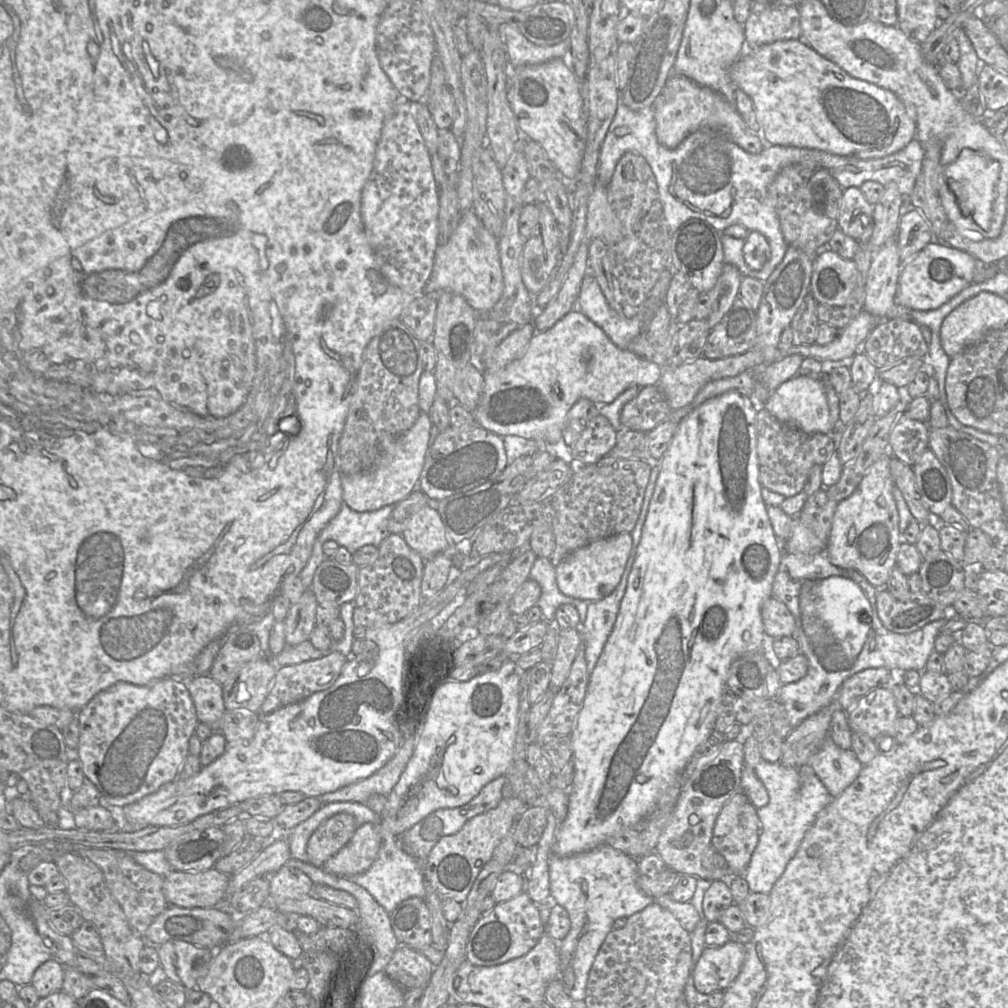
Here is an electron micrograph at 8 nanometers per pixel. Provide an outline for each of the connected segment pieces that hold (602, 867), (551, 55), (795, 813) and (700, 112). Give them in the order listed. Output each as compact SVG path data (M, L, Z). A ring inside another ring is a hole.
M606 843L594 849L567 857L554 854L550 855L549 883L551 900L553 903L559 904L567 910L571 921L571 928L567 936L562 941L556 941L559 948L561 979L569 997L576 1005L584 1005L590 970L606 936L613 930L612 925L616 919L630 917L652 903L657 903L669 910L689 933L695 929L702 918L700 909L695 902L677 902L670 896L670 893L659 897L651 897L641 892L636 883L638 859L614 849Z
M503 24L499 30L507 46L509 63L514 68L563 59L569 48L569 44L563 42L552 46L537 45L529 41L515 25Z
M761 759L754 769L767 789L769 802L757 809L760 836L744 877L750 892L769 894L797 852L806 832L832 797L810 765L797 769L784 766L780 761L772 763Z
M671 73L652 107L657 140L668 149L677 147L690 132L700 126L720 126L744 151L759 154L763 150L759 137L747 127L733 103L721 94L700 86L685 76Z

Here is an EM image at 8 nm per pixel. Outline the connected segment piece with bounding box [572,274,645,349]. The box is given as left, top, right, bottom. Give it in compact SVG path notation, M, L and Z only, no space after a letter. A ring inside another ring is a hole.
M591 274L584 276L572 310L582 312L620 349L628 349L630 342L645 330L642 311L631 318L626 317L618 302L606 300Z

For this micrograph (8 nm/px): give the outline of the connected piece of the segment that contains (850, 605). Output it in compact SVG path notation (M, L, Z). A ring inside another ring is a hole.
M783 552L772 584L772 596L784 603L792 613L796 622L793 636L799 644L800 653L808 659L807 674L796 682L782 685L778 694L778 700L788 714L792 729L835 701L842 683L860 671L869 668L887 668L895 674L908 670L924 671L941 628L953 616L958 615L952 607L946 607L943 619L930 622L908 634L894 633L886 629L879 619L877 594L877 587L870 584L859 572L833 565L825 553L806 555Z

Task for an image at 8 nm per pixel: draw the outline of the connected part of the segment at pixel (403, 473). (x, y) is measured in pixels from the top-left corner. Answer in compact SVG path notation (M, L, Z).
M420 412L416 423L398 437L382 437L380 453L372 468L353 475L342 475L343 502L356 512L378 510L395 505L413 491L420 490L419 478L424 466L433 424L428 413Z

